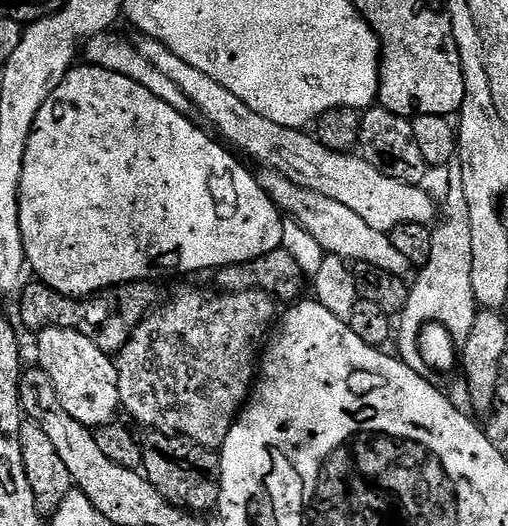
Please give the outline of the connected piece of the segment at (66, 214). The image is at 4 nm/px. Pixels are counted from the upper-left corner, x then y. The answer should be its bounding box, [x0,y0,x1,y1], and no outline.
[20,64,284,300]

